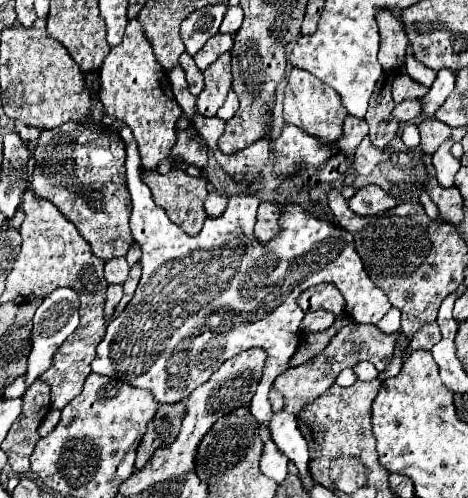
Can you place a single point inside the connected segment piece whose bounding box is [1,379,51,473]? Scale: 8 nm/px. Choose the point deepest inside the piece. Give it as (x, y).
(20, 442)

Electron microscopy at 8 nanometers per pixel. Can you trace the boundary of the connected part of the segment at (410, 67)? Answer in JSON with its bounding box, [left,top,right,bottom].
[404,45,435,88]

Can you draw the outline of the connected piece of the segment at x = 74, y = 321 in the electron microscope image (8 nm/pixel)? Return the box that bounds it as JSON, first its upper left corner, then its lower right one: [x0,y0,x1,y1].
[27,287,80,385]

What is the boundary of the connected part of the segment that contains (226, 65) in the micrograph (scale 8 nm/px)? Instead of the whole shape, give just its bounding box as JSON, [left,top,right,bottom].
[195,53,231,117]

